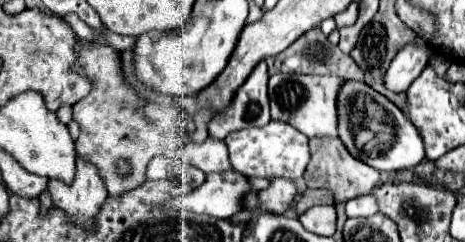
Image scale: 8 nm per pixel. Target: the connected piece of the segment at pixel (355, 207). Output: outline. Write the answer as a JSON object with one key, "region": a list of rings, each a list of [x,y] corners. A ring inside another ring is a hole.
{"region":[[[374,195],[356,197],[356,199],[350,199],[346,203],[346,215],[348,217],[370,217],[374,213],[378,213],[378,205],[376,205]]]}

